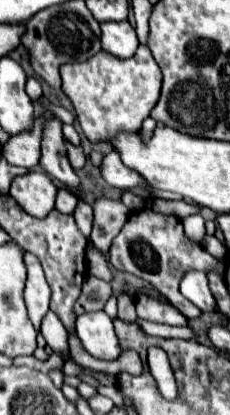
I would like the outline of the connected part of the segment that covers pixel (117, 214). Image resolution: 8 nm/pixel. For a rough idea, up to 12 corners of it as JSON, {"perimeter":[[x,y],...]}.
{"perimeter":[[121,200],[95,201],[91,240],[107,254],[131,210]]}

